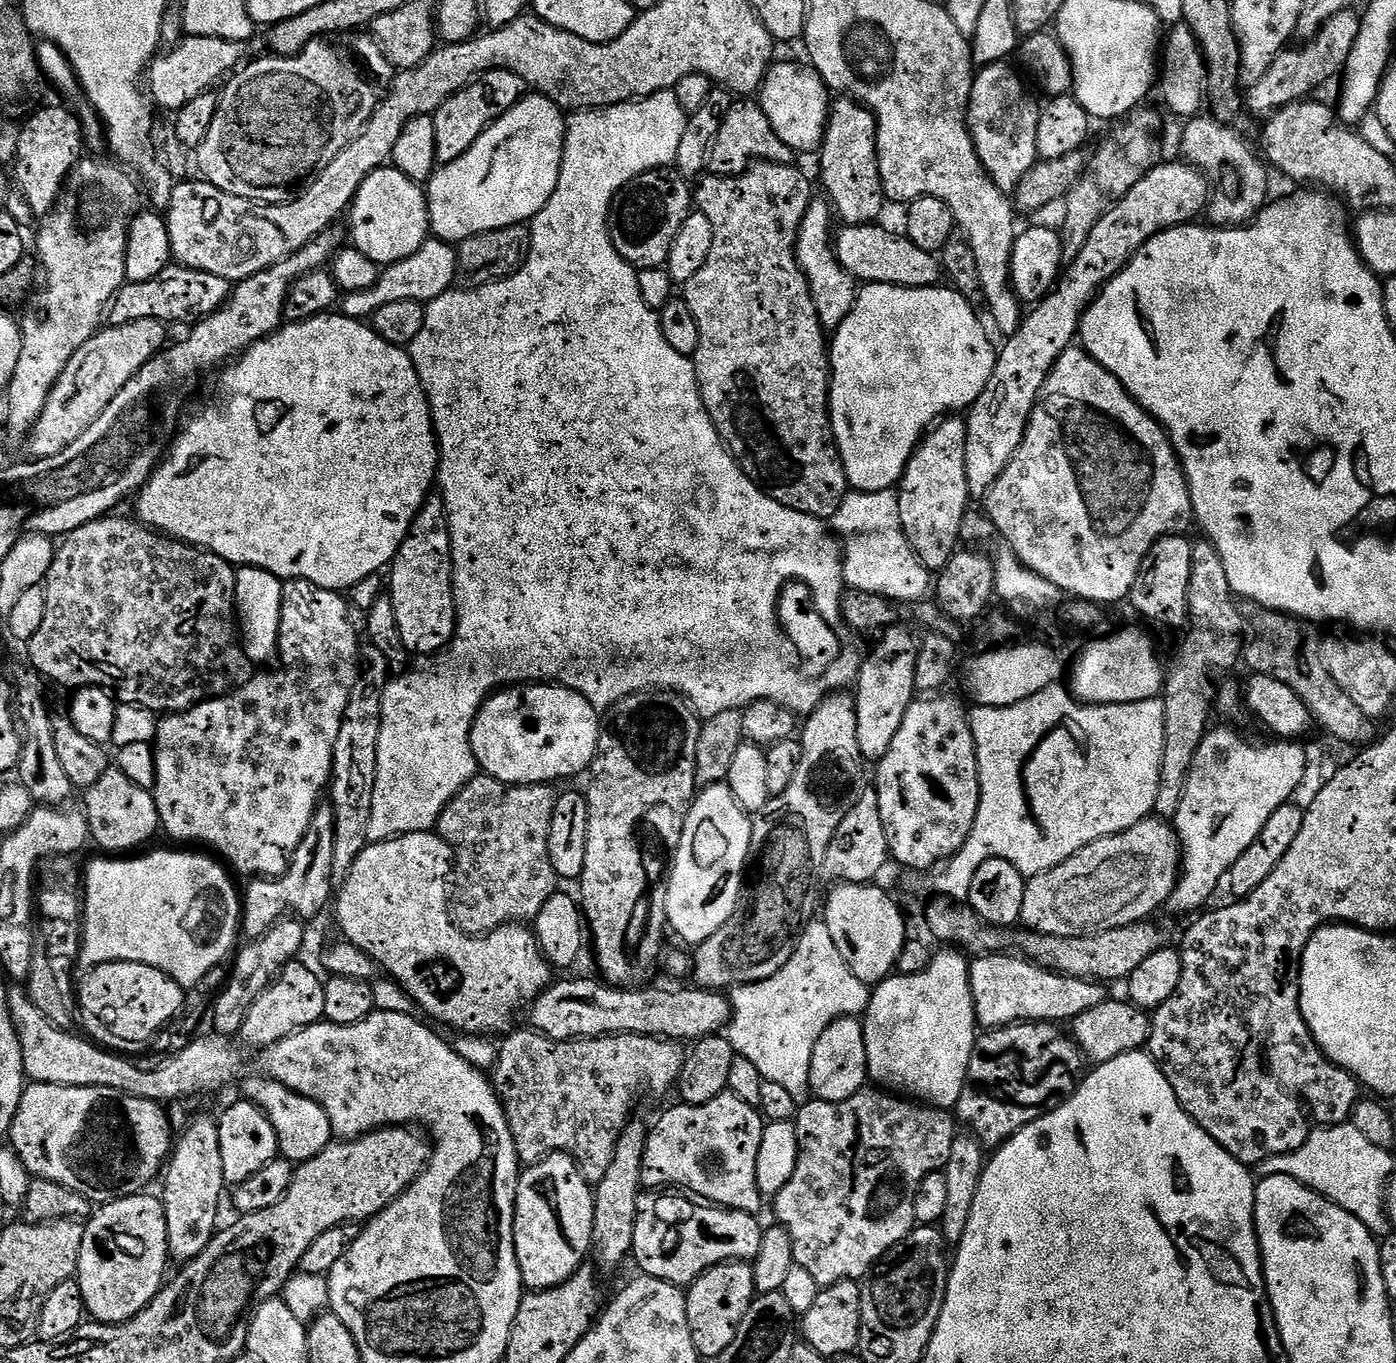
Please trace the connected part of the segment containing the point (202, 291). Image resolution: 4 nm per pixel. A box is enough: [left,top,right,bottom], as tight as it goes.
[108,264,232,326]

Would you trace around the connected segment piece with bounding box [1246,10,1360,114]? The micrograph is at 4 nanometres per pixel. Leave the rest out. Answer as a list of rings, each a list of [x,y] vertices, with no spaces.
[[[1349,10],[1334,14],[1330,22],[1326,22],[1318,30],[1313,40],[1301,43],[1301,48],[1289,47],[1274,58],[1274,62],[1262,74],[1260,80],[1251,85],[1246,92],[1246,108],[1252,112],[1264,112],[1271,114],[1277,108],[1286,104],[1294,104],[1303,101],[1313,95],[1315,88],[1323,86],[1327,80],[1332,80],[1341,75],[1344,63],[1350,58],[1350,50],[1354,50],[1354,38],[1358,38],[1360,29],[1360,16],[1355,11]]]

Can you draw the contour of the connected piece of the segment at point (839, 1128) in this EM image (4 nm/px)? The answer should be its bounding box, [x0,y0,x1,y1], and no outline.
[774,1086,958,1289]

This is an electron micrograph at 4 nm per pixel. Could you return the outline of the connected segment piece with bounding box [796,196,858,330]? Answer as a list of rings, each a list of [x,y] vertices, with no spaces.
[[[820,196],[813,197],[802,218],[799,234],[796,240],[796,258],[798,260],[798,264],[810,284],[811,294],[819,315],[819,320],[826,330],[835,330],[839,327],[844,318],[846,318],[852,310],[858,291],[857,281],[851,274],[847,273],[847,271],[843,269],[835,256],[835,252],[832,247],[832,230],[830,232],[832,220],[834,221],[834,212],[829,201]]]

